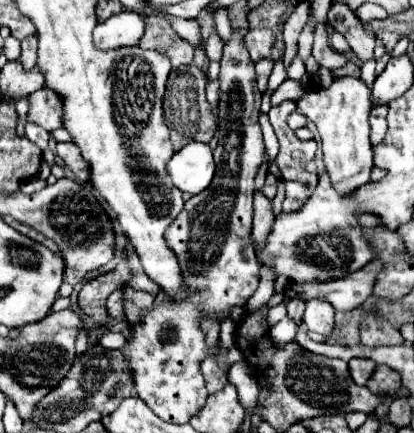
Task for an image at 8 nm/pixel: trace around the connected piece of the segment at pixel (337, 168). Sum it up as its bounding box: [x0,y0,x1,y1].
[298,77,374,197]

